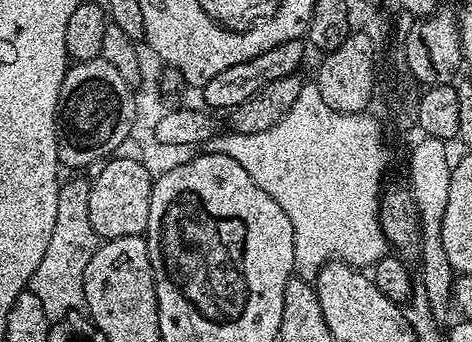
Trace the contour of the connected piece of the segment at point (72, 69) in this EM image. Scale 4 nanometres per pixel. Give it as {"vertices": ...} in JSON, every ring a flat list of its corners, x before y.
{"vertices":[[110,61,73,62,64,72,56,106,56,148,61,164,65,168,88,167,115,156,127,141,132,123,137,122,136,107,133,88,122,81]]}

